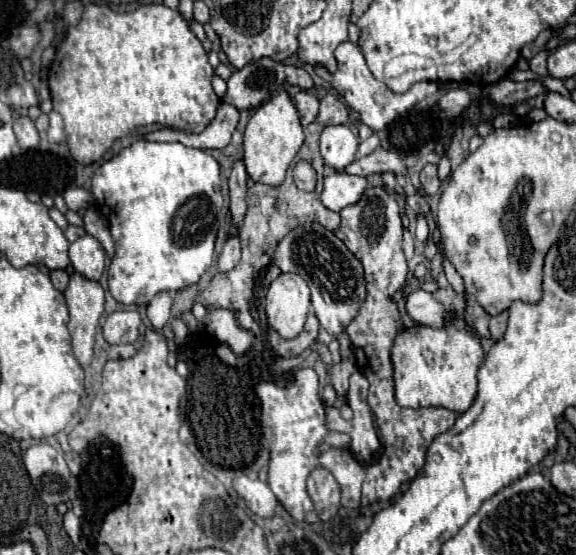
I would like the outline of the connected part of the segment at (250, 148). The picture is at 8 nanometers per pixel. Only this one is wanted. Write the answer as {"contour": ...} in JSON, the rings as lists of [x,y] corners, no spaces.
{"contour":[[[285,90],[273,96],[269,102],[261,104],[251,116],[245,128],[245,154],[243,164],[253,182],[261,182],[267,186],[279,186],[285,180],[285,172],[293,162],[295,154],[303,144],[303,128],[299,124],[299,114]]]}

